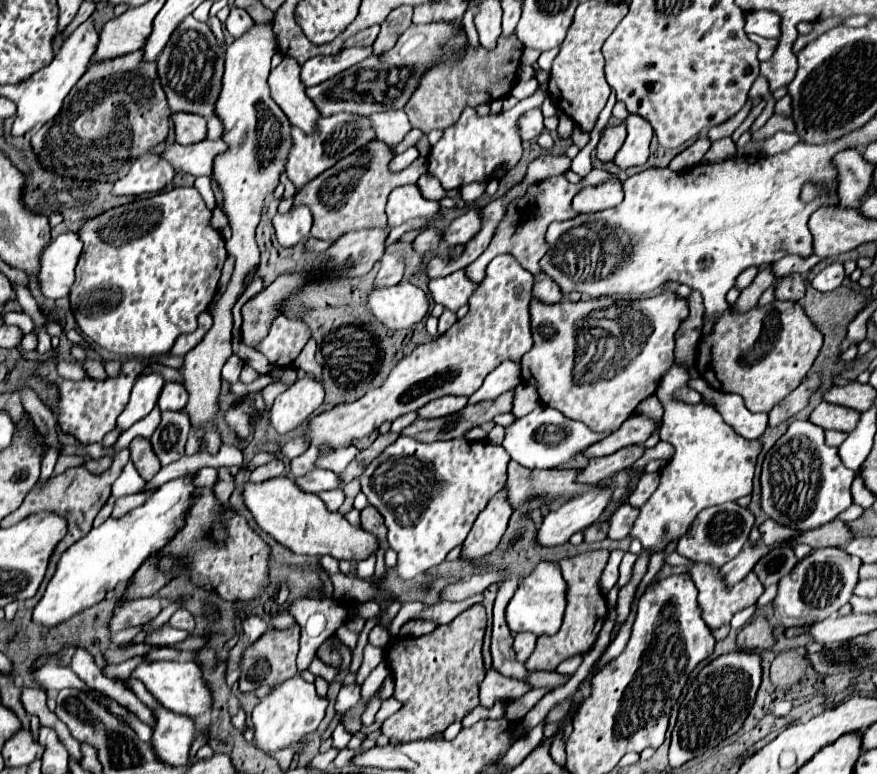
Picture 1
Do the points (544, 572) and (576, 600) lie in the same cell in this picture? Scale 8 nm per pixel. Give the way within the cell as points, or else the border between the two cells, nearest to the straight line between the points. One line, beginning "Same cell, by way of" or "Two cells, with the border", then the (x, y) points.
Two cells, with the border (538, 636), (557, 633), (557, 631), (561, 628), (563, 622), (563, 617), (566, 609), (566, 583), (565, 579), (563, 579), (560, 566), (558, 565)

